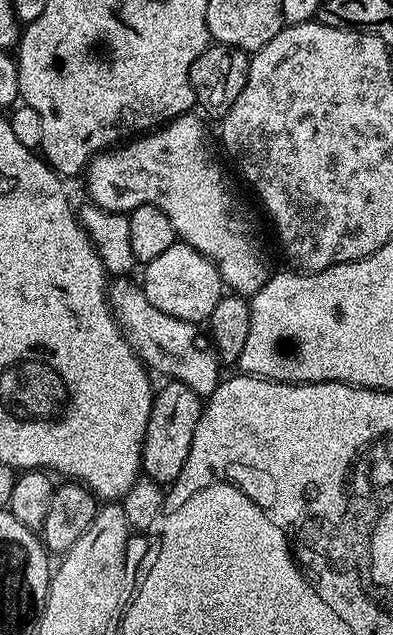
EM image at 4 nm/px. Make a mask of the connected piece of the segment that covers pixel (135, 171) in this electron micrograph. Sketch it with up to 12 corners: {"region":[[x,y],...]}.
{"region":[[196,114],[86,169],[87,199],[158,206],[250,298],[270,275]]}

